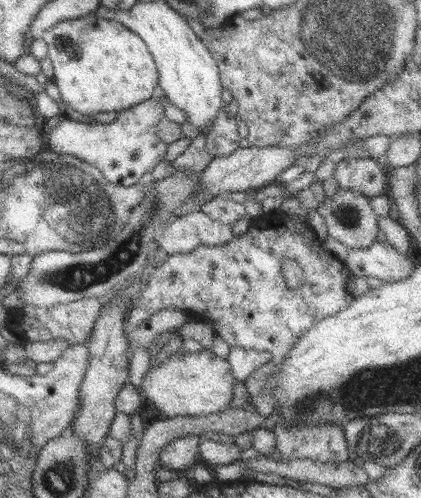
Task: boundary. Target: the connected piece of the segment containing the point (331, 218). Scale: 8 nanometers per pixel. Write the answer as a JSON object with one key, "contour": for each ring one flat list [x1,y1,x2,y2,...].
{"contour":[[339,189,317,211,323,216,329,235,348,249,368,248,378,236,378,216,369,203,370,197,356,190]]}

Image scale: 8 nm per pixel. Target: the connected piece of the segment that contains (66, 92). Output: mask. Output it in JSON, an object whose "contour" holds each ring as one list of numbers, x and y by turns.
{"contour":[[95,13,74,20,59,21,43,34,47,58,54,65,53,82,57,84,64,109,92,116,98,112,120,112,140,104,159,91,159,73,156,62,142,38,116,20,101,18]]}

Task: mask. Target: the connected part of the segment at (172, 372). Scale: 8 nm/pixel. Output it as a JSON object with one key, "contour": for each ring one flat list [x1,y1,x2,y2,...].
{"contour":[[204,349,196,353,181,352,169,356,169,359,161,364,152,364,151,370,145,374,142,390,146,392,146,396,151,400,160,413,174,418,174,416,187,416,194,418,195,416,210,415,222,412,230,407,234,400,234,384,236,384,231,364,224,358,218,357,210,349]]}

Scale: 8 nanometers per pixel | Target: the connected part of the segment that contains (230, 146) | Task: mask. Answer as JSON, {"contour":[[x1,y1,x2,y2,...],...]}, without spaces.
{"contour":[[224,104,206,135,207,149,213,158,231,155,240,146,238,128,234,107]]}

